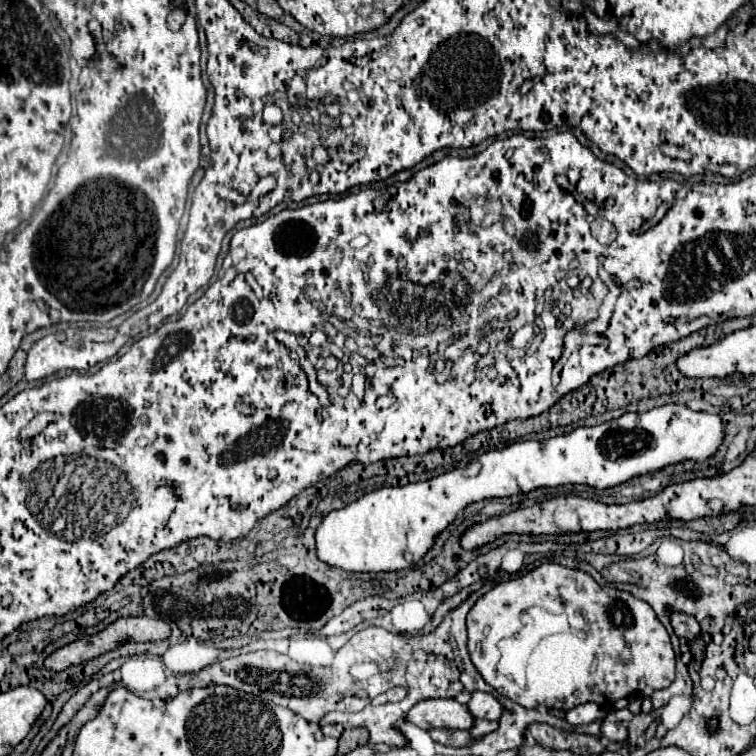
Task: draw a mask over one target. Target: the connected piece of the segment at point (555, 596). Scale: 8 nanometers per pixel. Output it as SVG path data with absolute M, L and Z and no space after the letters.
M541 564L523 578L497 584L471 608L467 630L469 656L483 680L525 708L545 706L567 712L587 702L607 706L619 698L641 694L647 686L651 690L667 688L675 680L671 640L653 608L629 592L597 584L583 570L559 564Z

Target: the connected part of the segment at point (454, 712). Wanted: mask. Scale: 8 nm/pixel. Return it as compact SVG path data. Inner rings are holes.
M423 700L417 702L409 714L407 722L417 724L425 730L433 728L449 728L449 730L471 730L475 718L471 716L469 708L457 700Z

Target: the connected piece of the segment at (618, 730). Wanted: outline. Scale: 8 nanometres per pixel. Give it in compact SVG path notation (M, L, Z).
M603 720L601 734L603 734L605 740L611 740L611 742L623 742L623 740L627 740L627 728L621 722Z

